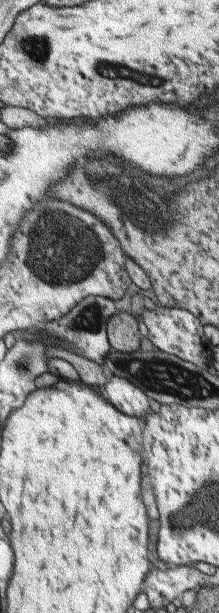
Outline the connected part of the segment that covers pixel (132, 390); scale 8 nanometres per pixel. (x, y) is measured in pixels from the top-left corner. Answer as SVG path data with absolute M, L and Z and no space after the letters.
M110 375L108 383L104 383L101 388L100 394L123 414L144 418L146 414L152 413L148 403L149 396L133 382Z

